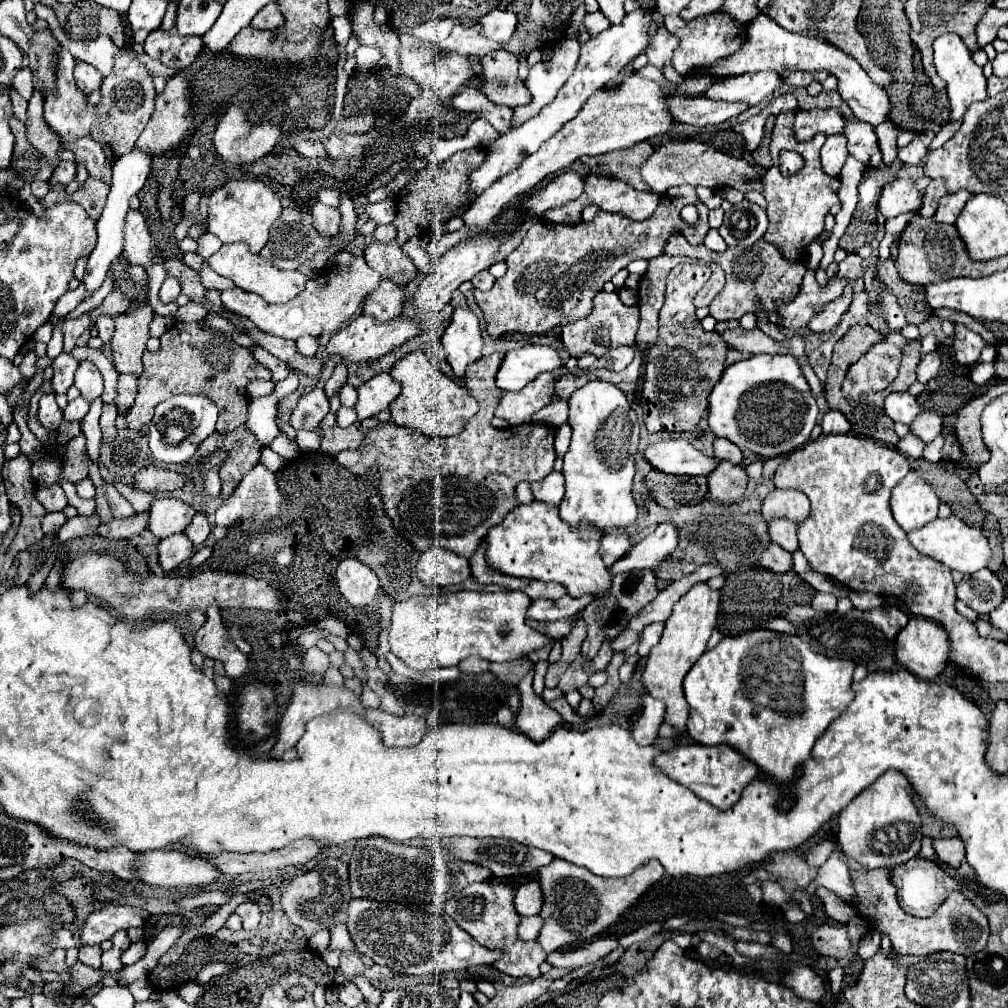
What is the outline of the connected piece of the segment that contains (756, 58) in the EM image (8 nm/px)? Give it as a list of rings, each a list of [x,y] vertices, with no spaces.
[[[759,14],[745,32],[745,42],[743,46],[731,54],[725,56],[721,60],[717,60],[711,66],[705,68],[695,68],[687,74],[687,78],[695,78],[695,76],[721,76],[721,74],[743,74],[743,72],[763,72],[763,70],[773,70],[783,78],[785,70],[805,70],[805,72],[817,72],[823,70],[831,76],[835,76],[839,80],[839,88],[841,88],[841,98],[851,106],[853,114],[863,120],[869,122],[871,126],[879,126],[885,120],[889,120],[889,112],[891,112],[891,104],[889,104],[889,96],[883,88],[875,86],[871,82],[871,78],[867,76],[867,72],[859,66],[857,60],[853,60],[851,56],[847,56],[845,52],[837,50],[835,46],[817,40],[817,38],[809,38],[809,36],[801,36],[801,34],[791,34],[787,30],[783,30],[775,20],[767,18],[765,14]]]

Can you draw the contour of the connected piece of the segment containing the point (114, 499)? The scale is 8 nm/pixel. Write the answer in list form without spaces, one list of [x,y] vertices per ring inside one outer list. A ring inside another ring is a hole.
[[[105,484],[105,496],[107,496],[107,504],[109,504],[115,518],[127,518],[127,516],[135,514],[131,504],[111,484]]]

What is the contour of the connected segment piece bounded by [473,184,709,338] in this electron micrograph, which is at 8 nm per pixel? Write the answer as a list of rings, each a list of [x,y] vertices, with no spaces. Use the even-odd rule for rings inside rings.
[[[687,184],[687,186],[673,186],[673,188],[669,188],[669,190],[663,194],[663,198],[661,198],[657,210],[653,212],[653,216],[647,218],[647,220],[643,220],[643,222],[635,222],[635,220],[623,216],[621,212],[603,212],[603,210],[599,210],[597,216],[595,216],[591,222],[581,222],[581,226],[565,226],[565,224],[553,224],[553,222],[535,222],[535,224],[527,230],[527,236],[523,238],[523,242],[507,256],[507,260],[505,260],[507,266],[509,266],[509,268],[507,268],[507,274],[501,276],[501,278],[497,278],[497,280],[495,280],[495,286],[493,286],[489,292],[477,292],[477,290],[473,290],[475,300],[477,300],[481,312],[483,312],[483,316],[485,316],[485,322],[487,322],[487,334],[489,334],[491,338],[499,338],[499,336],[503,336],[503,334],[513,334],[513,332],[519,332],[519,334],[543,334],[543,332],[547,332],[547,330],[551,330],[551,328],[565,326],[565,322],[575,322],[575,320],[579,320],[579,318],[585,318],[585,316],[591,312],[591,300],[593,300],[593,296],[595,296],[599,290],[603,290],[603,284],[605,284],[607,280],[611,280],[619,270],[627,268],[627,264],[629,264],[631,260],[637,260],[637,258],[647,258],[647,260],[649,260],[649,258],[661,256],[661,254],[663,254],[663,248],[665,248],[665,244],[667,244],[667,240],[671,238],[671,234],[673,234],[675,230],[677,230],[681,236],[685,236],[689,244],[693,244],[693,246],[695,246],[695,244],[697,244],[697,246],[703,244],[705,234],[709,232],[707,214],[709,214],[709,208],[707,208],[705,204],[701,204],[701,200],[697,198],[695,186],[689,186],[689,184]],[[693,202],[697,202],[697,208],[699,208],[699,222],[697,222],[697,226],[687,226],[687,224],[681,220],[679,212],[681,212],[681,208],[683,208],[685,204],[693,204]]]

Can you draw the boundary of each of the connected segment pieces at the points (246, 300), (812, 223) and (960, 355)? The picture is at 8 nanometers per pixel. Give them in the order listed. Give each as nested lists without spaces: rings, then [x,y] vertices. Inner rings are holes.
[[[355,256],[347,272],[335,272],[331,268],[325,268],[315,278],[309,278],[307,288],[287,304],[269,304],[259,294],[249,294],[241,288],[221,292],[221,302],[231,312],[247,316],[251,322],[257,324],[257,328],[267,334],[275,334],[287,340],[297,340],[301,336],[319,338],[337,332],[345,322],[349,322],[351,316],[359,310],[363,298],[369,294],[369,290],[375,290],[379,282],[381,278],[375,270],[367,266],[363,256]]]
[[[791,110],[781,112],[777,116],[775,128],[773,128],[773,138],[771,138],[773,166],[763,176],[765,198],[767,198],[767,218],[769,218],[769,226],[767,226],[767,232],[763,238],[777,244],[783,250],[785,258],[789,258],[789,260],[797,260],[801,256],[801,252],[805,250],[805,246],[809,246],[809,242],[815,240],[823,232],[823,220],[829,214],[831,206],[839,204],[837,192],[841,188],[839,178],[829,178],[821,170],[819,150],[825,144],[827,136],[815,134],[807,142],[799,142],[793,134],[793,118],[795,118],[795,112],[791,112]],[[783,150],[797,152],[803,158],[803,168],[799,172],[795,172],[793,176],[783,176],[779,170],[779,152],[783,152]]]
[[[955,324],[955,344],[953,344],[953,348],[955,348],[957,362],[971,366],[979,360],[979,354],[985,348],[985,340],[979,334],[965,328],[963,324]]]

